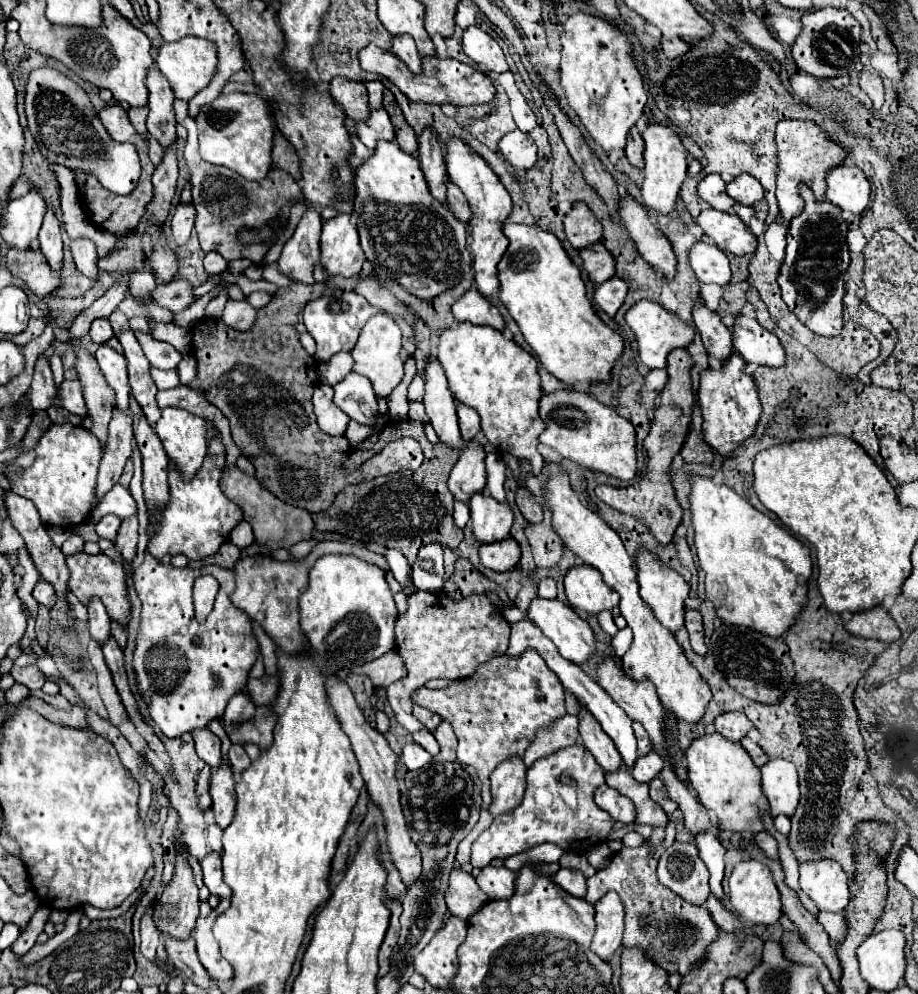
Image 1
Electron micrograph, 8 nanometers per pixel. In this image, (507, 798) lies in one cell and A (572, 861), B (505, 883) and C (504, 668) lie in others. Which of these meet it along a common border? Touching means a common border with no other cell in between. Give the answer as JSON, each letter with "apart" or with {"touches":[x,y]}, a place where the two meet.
{"A":"apart","B":"apart","C":{"touches":[492,772]}}

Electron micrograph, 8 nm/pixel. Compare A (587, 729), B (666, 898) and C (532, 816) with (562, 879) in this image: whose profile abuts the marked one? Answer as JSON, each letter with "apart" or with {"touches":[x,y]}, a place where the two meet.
{"A":"apart","B":{"touches":[586,887]},"C":"apart"}

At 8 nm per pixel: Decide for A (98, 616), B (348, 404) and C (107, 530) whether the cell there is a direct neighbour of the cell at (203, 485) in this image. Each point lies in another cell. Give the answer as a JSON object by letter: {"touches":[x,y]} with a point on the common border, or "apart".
{"A":"apart","B":"apart","C":"apart"}

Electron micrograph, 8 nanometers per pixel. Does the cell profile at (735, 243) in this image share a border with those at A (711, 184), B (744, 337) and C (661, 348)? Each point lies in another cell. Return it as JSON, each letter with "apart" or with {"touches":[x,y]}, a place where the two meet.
{"A":{"touches":[721,210]},"B":"apart","C":"apart"}

